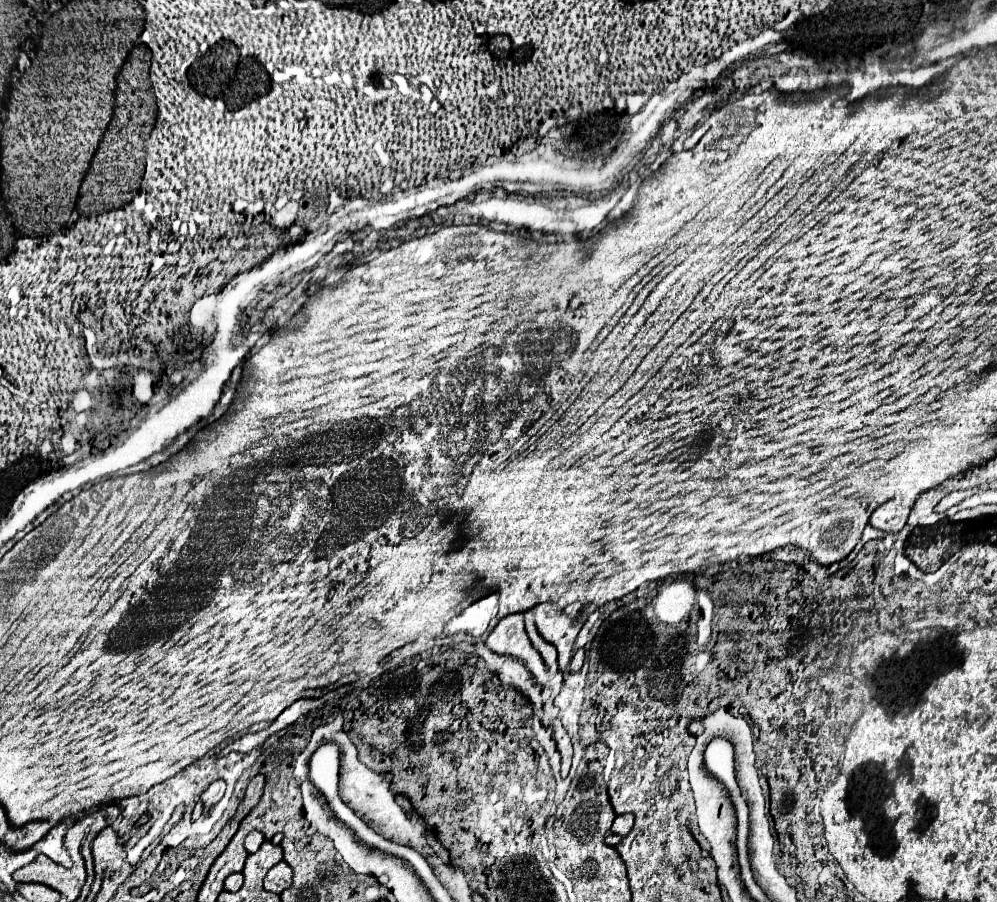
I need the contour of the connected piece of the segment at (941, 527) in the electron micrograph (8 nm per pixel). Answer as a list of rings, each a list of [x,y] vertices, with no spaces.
[[[942,518],[932,526],[918,526],[908,534],[904,554],[924,572],[936,572],[946,558],[958,552],[966,542],[978,540],[968,522]]]

